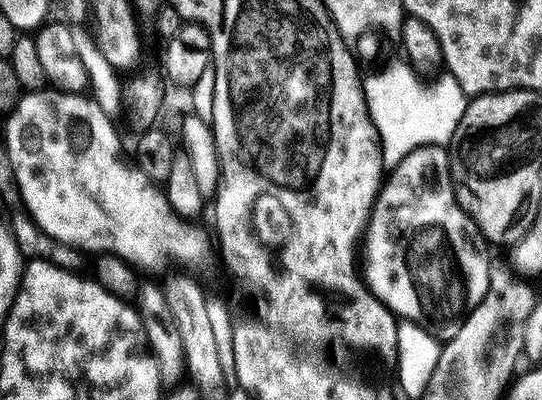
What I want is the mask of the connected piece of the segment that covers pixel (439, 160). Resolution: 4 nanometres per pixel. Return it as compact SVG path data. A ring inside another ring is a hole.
M418 146L409 151L404 158L391 167L392 175L383 179L378 193L375 195L374 203L376 207L372 210L372 215L368 218L368 231L364 234L364 270L362 266L362 277L372 294L388 307L397 319L405 322L412 322L415 326L421 326L426 333L431 334L437 340L447 340L453 338L462 328L464 319L474 307L486 296L488 287L488 271L490 262L484 259L484 254L472 243L472 238L468 235L470 231L470 219L465 214L464 209L458 204L452 192L452 181L448 176L448 151L444 146Z

